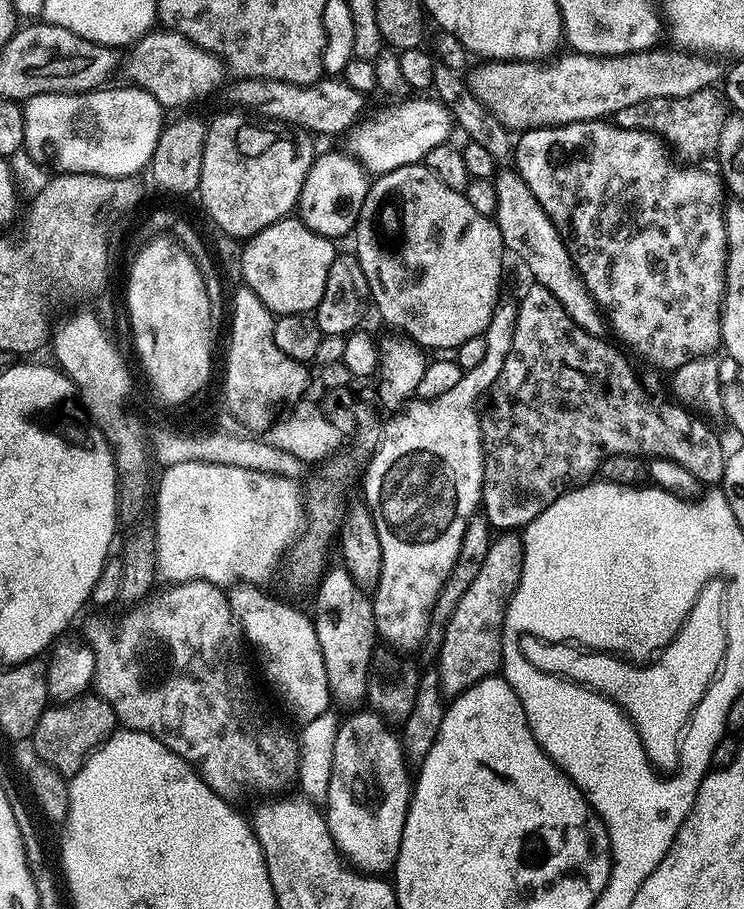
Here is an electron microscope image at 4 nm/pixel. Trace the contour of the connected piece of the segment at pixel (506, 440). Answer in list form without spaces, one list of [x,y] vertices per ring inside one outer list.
[[[535,282],[529,283],[529,285],[529,288],[524,292],[524,297],[519,297],[520,309],[518,310],[518,322],[514,326],[512,349],[506,358],[506,366],[502,366],[500,376],[495,384],[492,385],[490,393],[492,409],[486,412],[486,419],[482,424],[482,431],[484,433],[482,512],[483,515],[487,516],[488,521],[492,523],[493,529],[523,529],[524,525],[531,522],[534,518],[538,518],[538,514],[542,514],[542,510],[546,510],[546,506],[553,504],[559,496],[572,491],[573,488],[580,488],[583,484],[589,483],[599,473],[602,461],[610,458],[610,454],[630,454],[631,456],[639,456],[641,458],[651,458],[654,456],[670,458],[674,462],[678,462],[678,466],[690,470],[690,474],[694,474],[694,478],[698,478],[701,485],[719,485],[724,479],[726,448],[723,448],[702,425],[695,424],[687,416],[689,413],[679,403],[663,404],[660,400],[651,400],[648,397],[647,390],[640,385],[640,380],[636,377],[635,370],[614,349],[607,348],[603,344],[605,341],[601,337],[586,334],[586,330],[579,328],[570,318],[570,314],[566,314],[566,310],[562,310],[558,298],[554,298],[554,294],[550,294],[550,290],[546,290],[542,285]]]

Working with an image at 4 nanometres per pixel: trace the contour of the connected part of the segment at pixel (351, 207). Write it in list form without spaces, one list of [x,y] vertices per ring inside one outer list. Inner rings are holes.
[[[321,151],[306,174],[306,182],[302,182],[295,211],[304,225],[314,230],[314,234],[322,234],[329,238],[344,236],[347,232],[349,235],[356,227],[362,202],[366,202],[369,173],[355,156],[344,152]]]

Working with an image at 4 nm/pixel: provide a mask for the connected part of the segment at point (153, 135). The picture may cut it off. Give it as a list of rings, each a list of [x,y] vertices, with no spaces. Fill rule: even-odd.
[[[108,87],[30,97],[23,105],[26,151],[41,162],[48,162],[53,152],[61,173],[136,176],[143,168],[145,171],[151,165],[154,146],[158,146],[160,132],[166,123],[165,109],[140,88]]]

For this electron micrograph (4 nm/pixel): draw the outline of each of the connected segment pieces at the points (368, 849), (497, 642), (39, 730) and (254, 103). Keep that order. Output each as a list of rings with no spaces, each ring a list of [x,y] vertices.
[[[363,711],[339,721],[326,819],[340,855],[349,864],[369,874],[388,874],[396,867],[414,784],[410,776],[408,780],[410,760],[401,737],[388,729],[389,721],[379,713]]]
[[[516,534],[497,535],[486,554],[486,562],[482,562],[482,570],[478,570],[470,590],[466,590],[466,595],[459,600],[454,614],[448,619],[438,657],[438,671],[440,687],[449,697],[455,698],[487,676],[497,675],[502,664],[504,609],[520,578],[521,559],[521,537]]]
[[[85,694],[77,700],[53,703],[38,718],[38,726],[30,738],[41,765],[48,765],[65,778],[71,778],[82,770],[96,749],[103,746],[117,731],[118,721],[114,710],[104,699],[95,694]]]
[[[240,78],[232,88],[232,96],[237,100],[241,109],[255,114],[268,122],[279,122],[297,128],[304,128],[307,132],[324,136],[336,136],[339,132],[347,133],[361,123],[360,115],[364,112],[365,93],[354,90],[354,86],[347,84],[343,78],[321,78],[312,84],[291,84],[281,80],[258,80],[255,78]]]

